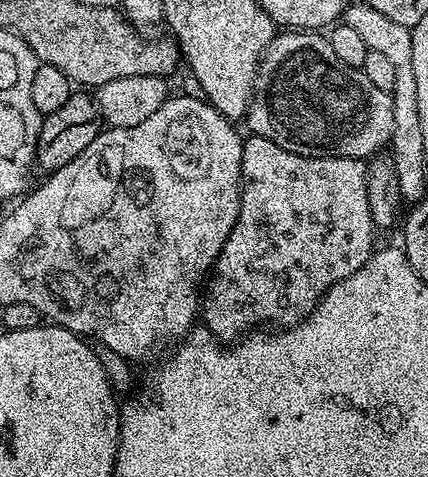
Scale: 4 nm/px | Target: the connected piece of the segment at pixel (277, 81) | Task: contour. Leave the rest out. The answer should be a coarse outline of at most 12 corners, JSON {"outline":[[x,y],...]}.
{"outline":[[320,31],[274,35],[252,135],[291,154],[369,158],[393,97]]}

